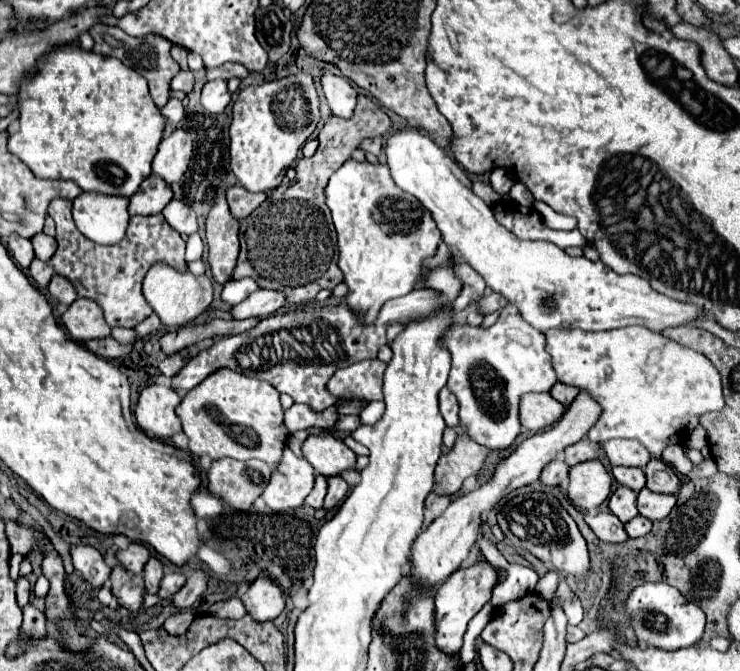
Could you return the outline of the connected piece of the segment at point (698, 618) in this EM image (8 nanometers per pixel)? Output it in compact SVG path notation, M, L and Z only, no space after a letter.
M664 581L642 583L638 589L632 589L624 603L624 611L630 617L630 625L636 633L638 643L656 645L656 649L680 649L686 645L690 647L702 639L706 625L704 611L696 603L686 601L678 589L670 587Z

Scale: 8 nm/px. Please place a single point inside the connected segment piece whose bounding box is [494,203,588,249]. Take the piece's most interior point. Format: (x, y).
(528, 224)

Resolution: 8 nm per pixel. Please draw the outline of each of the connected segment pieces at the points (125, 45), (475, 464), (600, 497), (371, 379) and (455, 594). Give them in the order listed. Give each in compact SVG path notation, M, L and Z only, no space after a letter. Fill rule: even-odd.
M104 23L94 25L94 27L90 29L90 35L92 35L92 39L96 41L96 45L94 45L94 51L96 51L96 53L112 55L112 57L120 59L124 65L128 65L130 69L136 69L136 71L148 81L148 85L150 85L150 95L152 95L154 103L156 103L158 107L164 107L164 105L168 103L168 97L170 97L170 81L172 81L172 77L180 71L180 65L178 65L178 63L172 59L172 55L170 55L172 43L170 43L168 39L158 37L158 35L130 37L130 35L126 35L120 27L110 27L110 25L104 25ZM104 33L110 33L110 35L116 37L118 41L122 41L122 47L110 47L110 45L102 39Z
M460 425L460 433L456 437L454 447L452 449L444 447L438 459L438 465L434 471L434 479L436 479L434 493L446 495L446 497L456 495L466 477L476 477L482 471L486 455L488 455L488 449L470 441L464 425Z
M598 459L582 461L570 469L568 499L576 509L600 507L612 491L612 475Z
M368 359L354 363L350 367L338 369L330 381L328 381L328 391L340 399L358 399L358 401L374 401L382 399L382 377L386 371L386 363L380 359Z
M474 561L468 567L460 567L434 595L436 603L436 645L446 653L456 653L462 647L462 635L466 631L468 621L482 609L486 601L490 601L492 589L498 583L498 573L488 561Z

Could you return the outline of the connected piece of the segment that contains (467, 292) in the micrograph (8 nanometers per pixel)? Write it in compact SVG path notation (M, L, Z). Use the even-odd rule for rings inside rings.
M458 263L458 265L454 267L454 275L462 281L462 291L460 291L460 295L452 301L452 307L450 307L452 313L456 315L456 313L464 311L470 303L474 303L478 297L482 297L486 285L484 285L482 277L480 277L470 265L466 265L466 263Z

